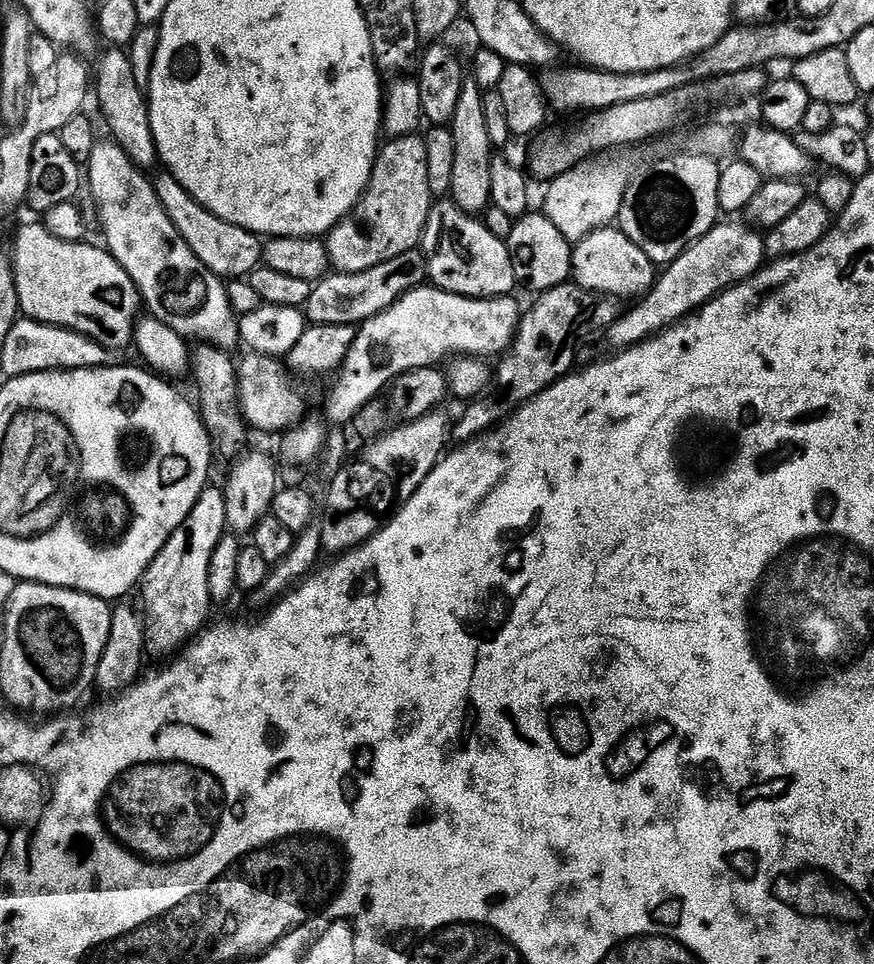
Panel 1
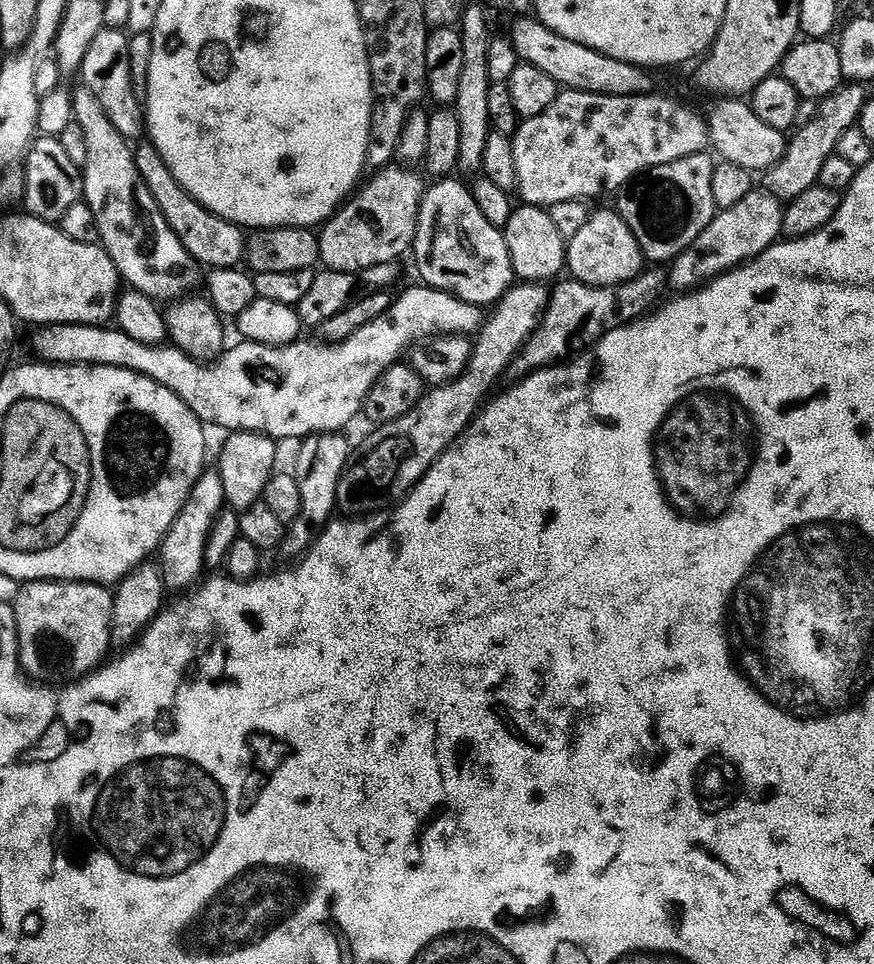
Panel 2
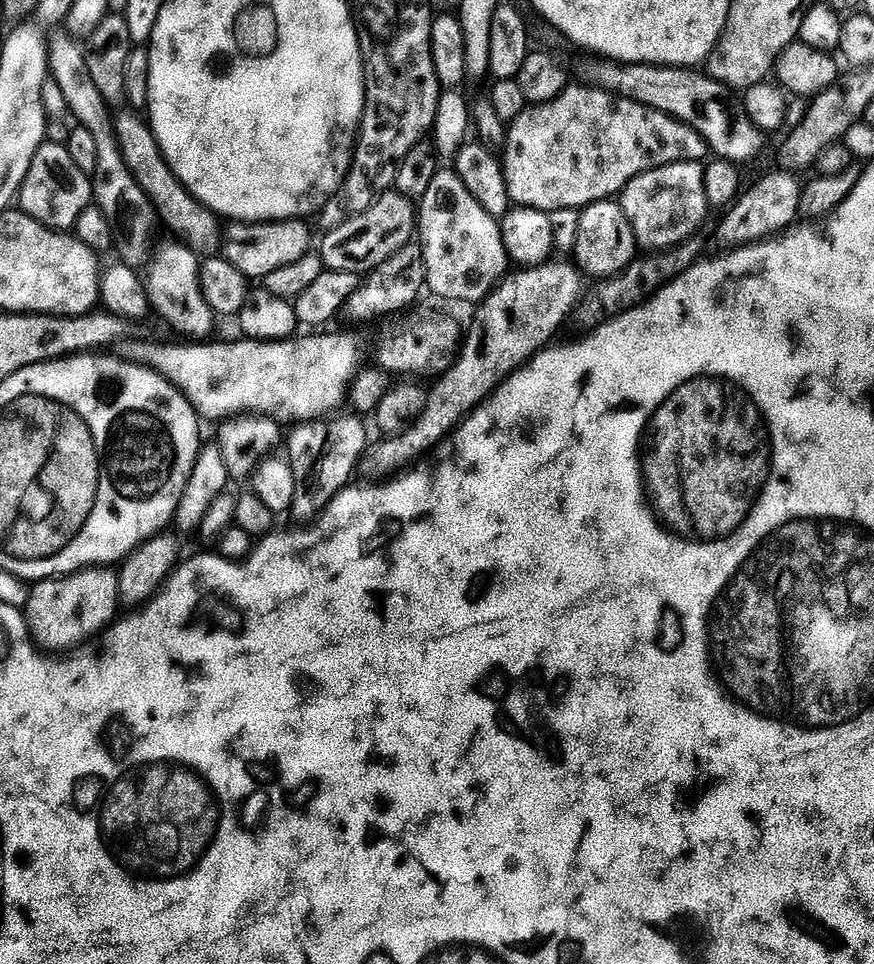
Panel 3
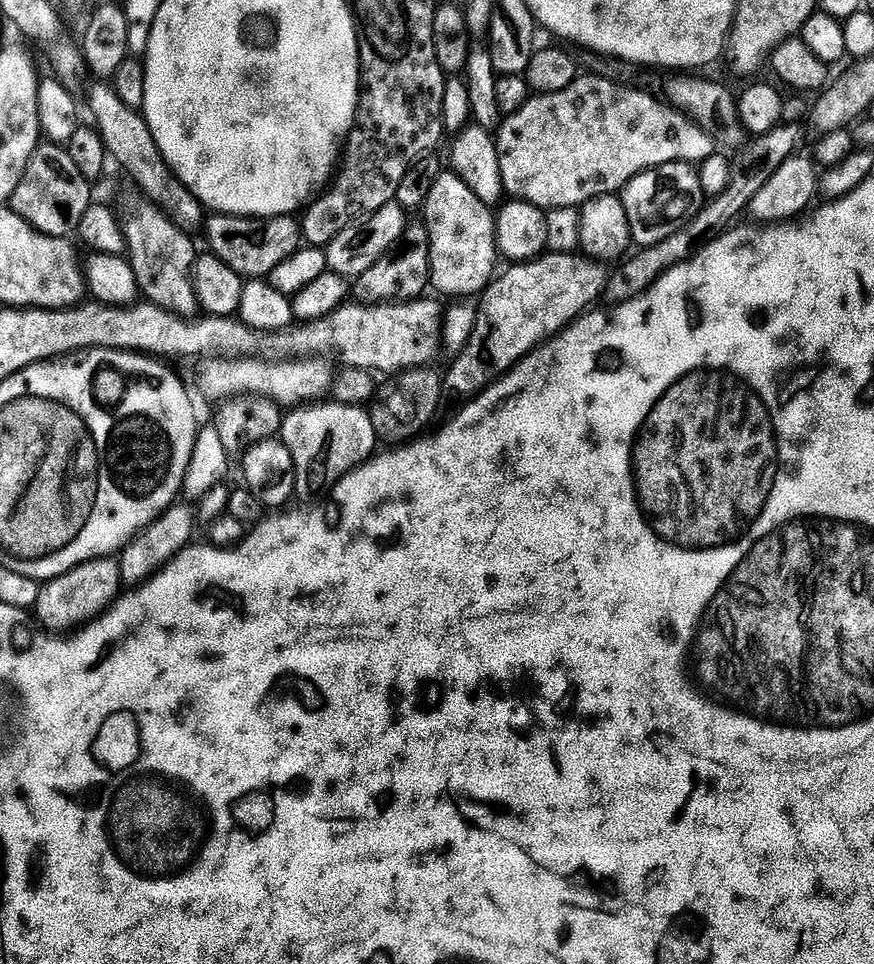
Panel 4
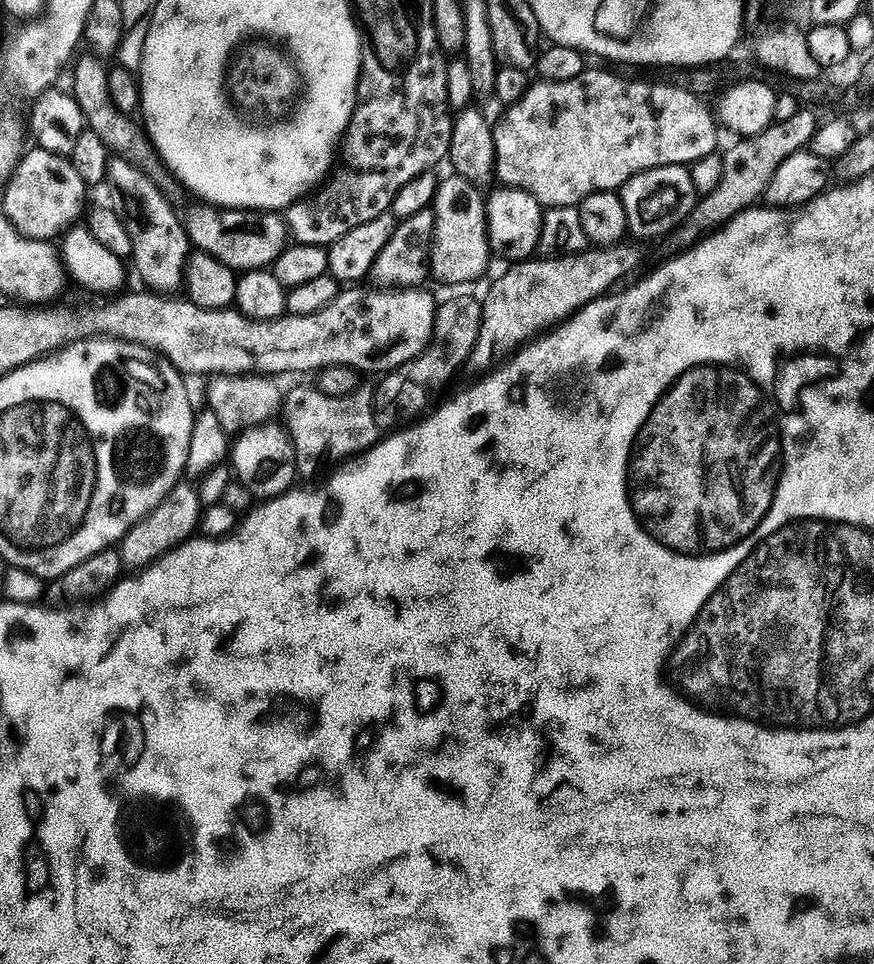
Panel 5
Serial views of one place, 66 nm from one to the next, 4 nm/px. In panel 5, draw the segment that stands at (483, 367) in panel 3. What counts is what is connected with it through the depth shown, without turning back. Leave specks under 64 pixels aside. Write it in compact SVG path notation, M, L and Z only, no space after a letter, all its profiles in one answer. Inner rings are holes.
M613 246L605 250L589 250L578 256L533 258L513 263L509 267L512 269L489 290L488 297L483 297L482 330L467 367L479 374L495 369L541 334L575 316L581 308L609 295L615 289L612 287L640 264L639 250L624 247Z

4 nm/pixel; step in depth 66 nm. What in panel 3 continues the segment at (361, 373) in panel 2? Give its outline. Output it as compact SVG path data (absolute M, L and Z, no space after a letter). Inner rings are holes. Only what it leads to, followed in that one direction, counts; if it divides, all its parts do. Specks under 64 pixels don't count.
M304 334L308 336L297 335L295 338L286 340L249 340L247 338L239 338L233 344L212 344L213 342L176 342L180 344L155 344L152 340L128 340L125 339L124 345L118 349L118 355L122 360L129 360L132 364L141 364L144 368L149 368L158 373L162 378L166 378L171 382L177 390L185 398L192 403L196 409L197 416L205 421L216 420L215 422L223 422L229 418L243 416L245 414L255 414L257 416L268 416L269 419L279 422L284 426L292 426L297 422L307 422L309 420L319 420L328 418L335 408L345 407L346 397L350 391L352 380L355 379L357 373L361 371L360 364L360 344L352 336L320 336L324 334Z

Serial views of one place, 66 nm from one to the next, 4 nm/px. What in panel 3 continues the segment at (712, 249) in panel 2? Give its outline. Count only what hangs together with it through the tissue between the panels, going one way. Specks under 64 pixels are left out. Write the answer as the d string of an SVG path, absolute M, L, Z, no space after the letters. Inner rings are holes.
M775 171L762 177L749 192L747 189L736 203L723 213L725 216L720 224L720 240L729 244L729 249L735 250L745 244L755 244L775 237L797 223L800 216L801 181L796 181L799 179L789 172Z

